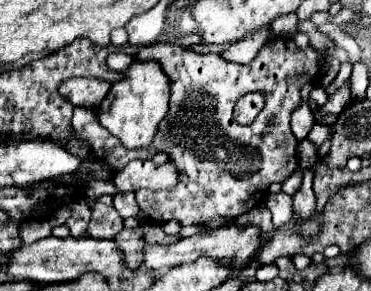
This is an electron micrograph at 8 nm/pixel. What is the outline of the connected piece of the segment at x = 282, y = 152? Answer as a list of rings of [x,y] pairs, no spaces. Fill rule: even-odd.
[[[277,38],[273,42],[267,42],[255,60],[249,64],[233,64],[223,60],[219,54],[197,54],[187,48],[179,48],[177,44],[151,44],[139,48],[135,58],[155,58],[165,74],[171,80],[171,108],[167,114],[167,120],[159,126],[159,136],[155,136],[155,144],[147,148],[147,152],[137,152],[139,158],[153,156],[159,150],[169,152],[169,156],[175,160],[181,172],[179,186],[170,191],[162,190],[137,190],[137,204],[145,218],[153,218],[155,222],[167,222],[177,220],[181,226],[193,226],[201,222],[211,222],[213,218],[237,218],[251,210],[253,206],[259,206],[263,202],[263,194],[267,192],[271,182],[283,182],[295,168],[297,168],[297,138],[291,132],[291,114],[301,106],[301,86],[319,74],[323,56],[313,50],[311,46],[305,50],[299,50],[291,38]],[[247,92],[261,92],[265,96],[265,108],[255,118],[253,124],[241,126],[233,120],[233,106],[239,100],[241,94]],[[269,118],[275,118],[273,124],[269,124]]]

